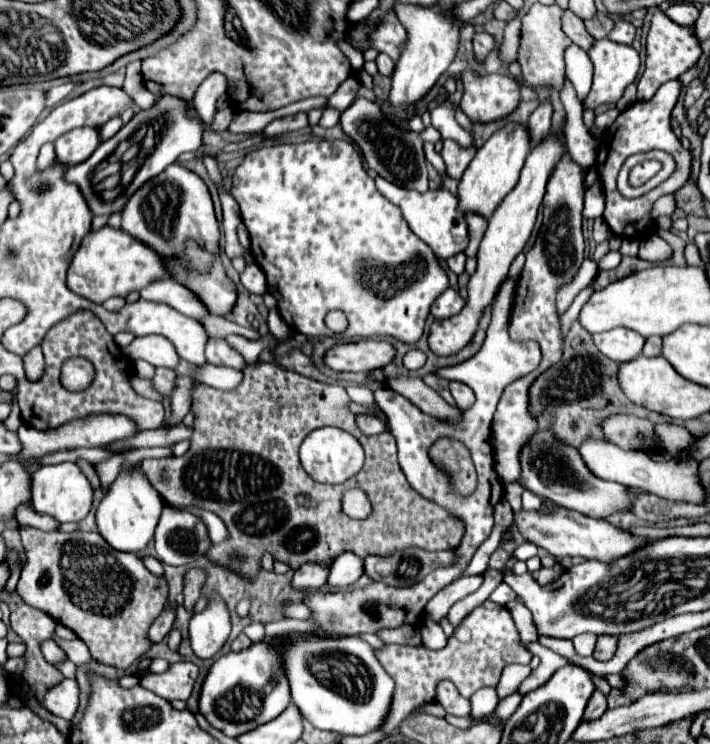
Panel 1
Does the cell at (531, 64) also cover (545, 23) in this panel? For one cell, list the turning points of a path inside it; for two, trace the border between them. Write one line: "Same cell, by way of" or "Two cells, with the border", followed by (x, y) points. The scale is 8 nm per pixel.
Same cell, by way of (532, 43)

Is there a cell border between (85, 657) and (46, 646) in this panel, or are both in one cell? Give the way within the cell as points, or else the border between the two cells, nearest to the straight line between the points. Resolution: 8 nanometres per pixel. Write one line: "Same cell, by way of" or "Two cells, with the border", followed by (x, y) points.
Two cells, with the border (53, 638), (56, 641), (56, 643), (65, 651), (66, 655), (68, 656), (68, 659)

